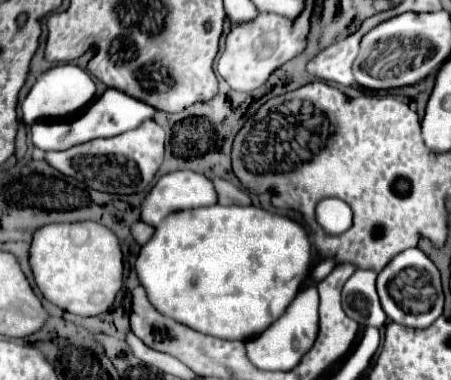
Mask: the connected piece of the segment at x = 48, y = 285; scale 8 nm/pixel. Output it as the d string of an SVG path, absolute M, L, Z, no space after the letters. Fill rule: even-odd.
M97 222L47 224L33 234L29 254L39 290L49 302L67 312L79 316L105 314L123 288L121 242L109 228Z

